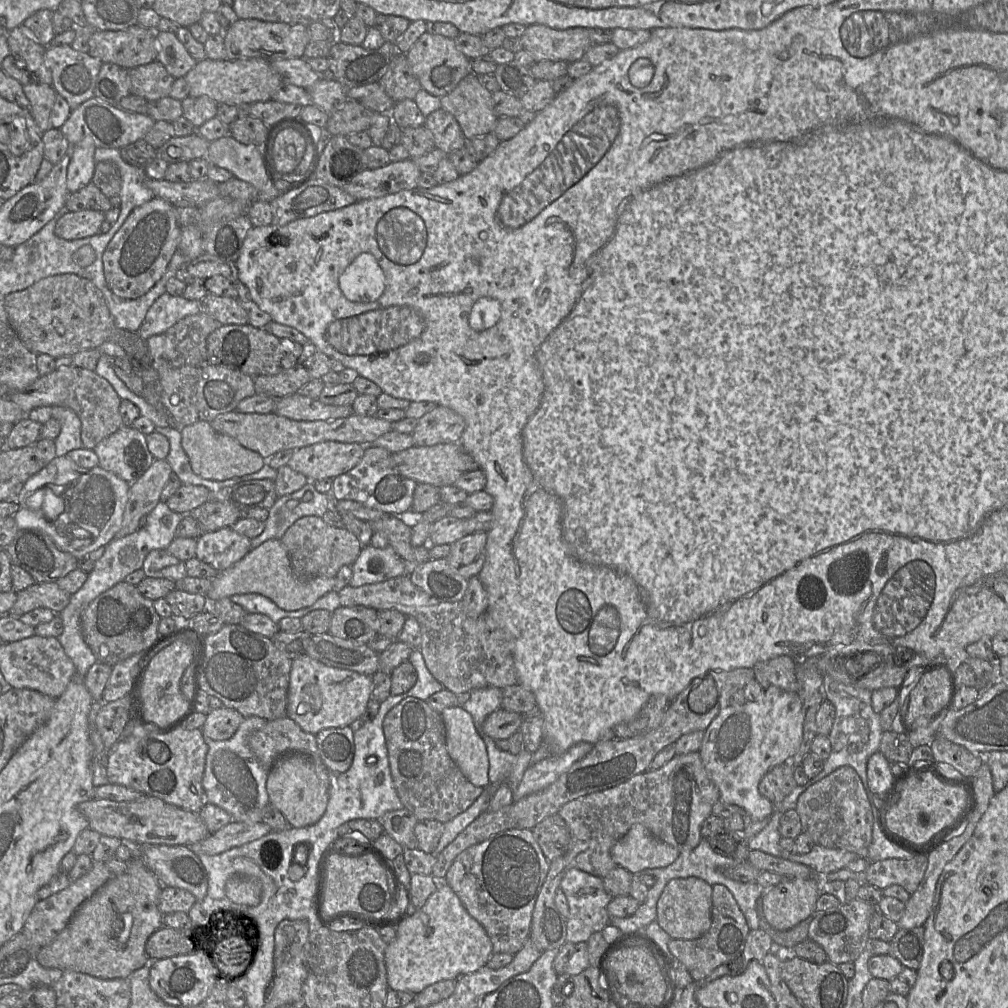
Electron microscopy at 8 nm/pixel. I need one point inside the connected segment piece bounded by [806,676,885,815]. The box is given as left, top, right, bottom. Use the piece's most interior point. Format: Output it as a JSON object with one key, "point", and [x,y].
{"point":[856,733]}

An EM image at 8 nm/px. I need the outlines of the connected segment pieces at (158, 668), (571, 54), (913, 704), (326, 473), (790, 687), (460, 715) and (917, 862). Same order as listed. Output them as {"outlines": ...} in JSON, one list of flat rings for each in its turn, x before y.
{"outlines":[[[180,640,163,647,151,659,139,694,141,717,145,723,169,728,183,717,187,709,187,701,180,692,180,681,190,664,191,648]],[[543,24,527,26,521,41,535,61,567,63,582,59,592,45,587,28,554,29]],[[934,668,925,672,916,684,911,684,908,706,900,708,900,714,906,726,906,732,911,725,921,717,933,718,942,714,950,707,953,701,956,687,953,671,945,668]],[[325,441,295,449,288,464,293,470,305,475,309,482,335,478,356,466,362,459,365,446,359,443]],[[788,655,757,663,753,668,755,680,765,689,776,686,788,692,798,691,796,664]],[[453,706,441,712,446,731,447,751,464,776,475,786,490,784,486,745,470,713]],[[913,856,911,859,889,858,870,862,864,872,864,882,880,890,890,886,902,886,908,893,914,893,927,869,928,858]]]}

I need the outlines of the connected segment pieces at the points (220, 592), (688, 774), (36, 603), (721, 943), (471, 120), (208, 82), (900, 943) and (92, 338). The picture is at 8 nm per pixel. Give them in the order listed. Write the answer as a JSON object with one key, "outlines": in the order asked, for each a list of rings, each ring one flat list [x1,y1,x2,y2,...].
{"outlines":[[[270,539,251,549,240,561,218,572,211,580,212,586,206,598,215,602,236,594,257,593,273,601,279,608,295,611,313,605,326,593,335,590,335,577,299,579,293,573,290,558,281,540]],[[698,751,675,755,657,770,647,770,617,786,579,797,564,804,558,811,558,815,566,822,571,839,566,852,550,861,548,874,537,897,530,930,530,940,535,947,542,953,547,950,559,950,567,942,566,918,561,915,555,904,556,892,567,870,577,868,600,878,606,876,617,866,611,856,613,846,634,824,642,824,656,838,675,847,679,852,693,850,702,839,703,822,712,814,713,805,719,799,719,790,708,776]],[[35,582,17,593,16,601,8,614,19,618,36,608,48,608,59,614,68,605,70,596,56,582]],[[712,885,711,926,708,931,694,940,671,938,668,947,689,972,696,983,703,981,720,965,727,964,741,956,750,931,745,916,740,910,732,893,723,885]],[[469,73,453,91,441,97,440,101,441,108,451,113,458,121,468,142,493,131,498,117,493,110,492,93,480,83,476,74]],[[205,58,196,63,185,75,185,79,189,86,189,96,208,96,218,104,235,106,271,100,282,83,281,76,272,69,270,61,264,58,235,60]],[[924,926,899,928,892,941,890,953,903,967,918,970,924,952]],[[70,273,49,276,27,289,7,295,4,308,10,326,24,346,36,355,47,354,57,359,98,348,104,342,118,344,142,379,141,397,168,422,168,410,162,403,162,385,159,374,153,367,146,340,137,332,115,326,102,292,92,281]]]}

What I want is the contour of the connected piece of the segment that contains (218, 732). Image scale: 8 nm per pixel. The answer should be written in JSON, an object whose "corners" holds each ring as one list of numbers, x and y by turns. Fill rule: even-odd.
{"corners":[[223,706,210,710,201,731,207,738,227,740,235,734,243,720,238,711]]}

